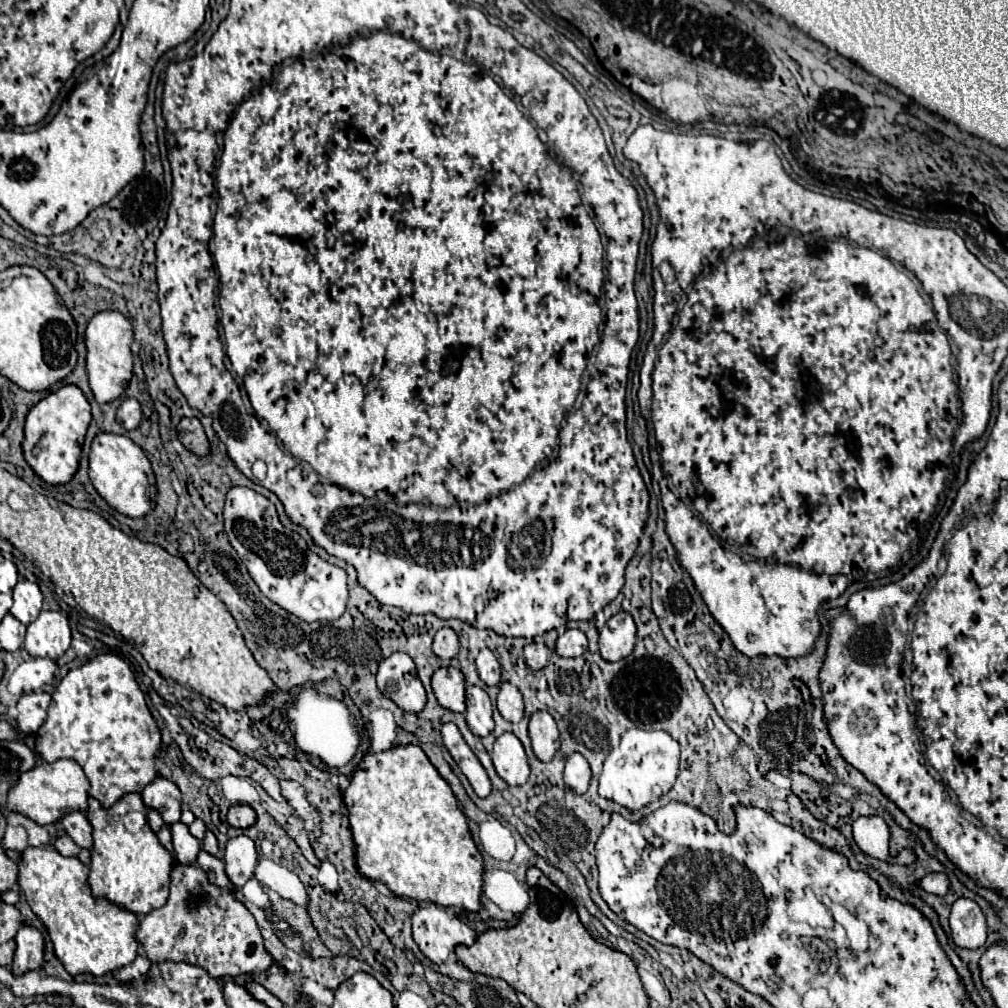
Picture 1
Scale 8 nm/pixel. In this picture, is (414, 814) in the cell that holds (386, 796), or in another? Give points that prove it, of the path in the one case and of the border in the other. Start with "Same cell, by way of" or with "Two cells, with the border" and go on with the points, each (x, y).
Same cell, by way of (399, 808)

